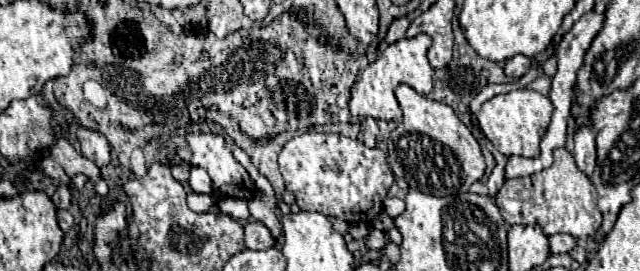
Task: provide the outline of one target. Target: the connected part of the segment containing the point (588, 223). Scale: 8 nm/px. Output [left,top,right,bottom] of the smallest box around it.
[495,149,601,239]

